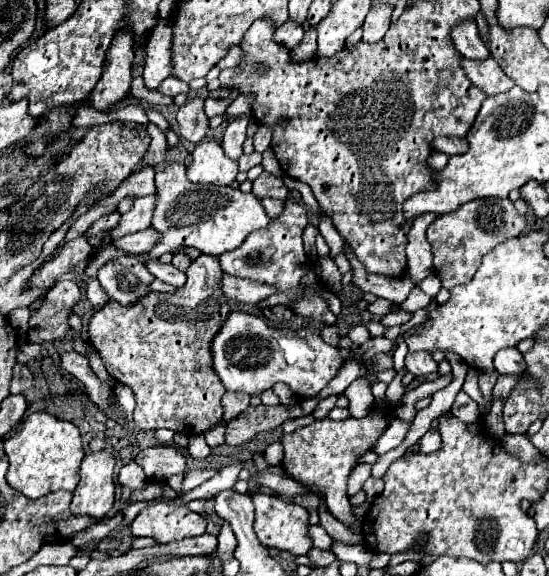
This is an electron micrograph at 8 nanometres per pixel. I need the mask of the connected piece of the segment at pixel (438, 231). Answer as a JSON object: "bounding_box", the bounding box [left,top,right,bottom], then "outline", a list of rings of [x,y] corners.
{"bounding_box":[426,198,524,290],"outline":[[[494,198],[494,200],[470,200],[470,204],[462,204],[462,208],[458,208],[458,212],[450,212],[450,216],[440,216],[438,220],[434,220],[426,232],[426,238],[432,246],[432,254],[434,254],[434,274],[440,278],[442,288],[450,290],[454,286],[462,286],[468,284],[472,280],[472,276],[476,274],[476,270],[482,264],[482,256],[488,254],[490,250],[494,250],[498,244],[520,236],[524,230],[524,216],[520,216],[512,202],[508,198]]]}

